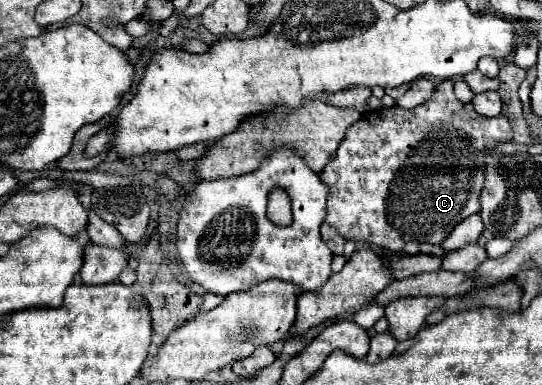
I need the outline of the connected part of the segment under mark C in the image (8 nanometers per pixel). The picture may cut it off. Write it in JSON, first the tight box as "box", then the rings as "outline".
{"box":[320,79,510,255],"outline":[[[450,79],[438,83],[432,91],[432,99],[414,109],[394,105],[364,113],[362,119],[346,131],[336,157],[322,171],[322,181],[330,187],[328,215],[320,229],[322,239],[334,255],[342,255],[346,241],[376,245],[392,253],[402,251],[408,241],[442,245],[460,221],[480,211],[480,193],[486,177],[484,157],[494,145],[510,139],[510,121],[504,115],[482,117],[474,111],[472,103],[460,103],[454,97]]]}

